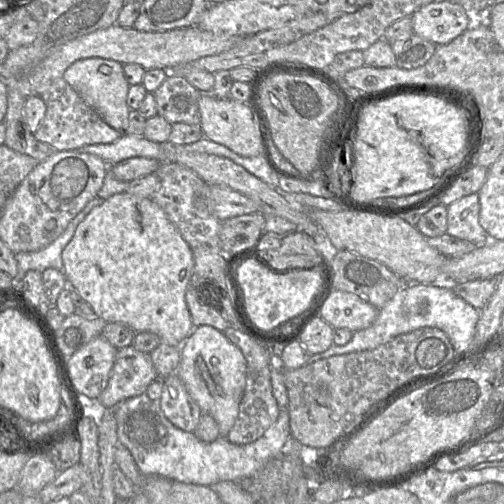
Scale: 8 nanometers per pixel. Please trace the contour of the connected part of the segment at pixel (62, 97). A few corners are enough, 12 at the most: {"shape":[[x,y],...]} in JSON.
{"shape":[[63,77],[40,97],[33,135],[56,151],[112,143],[106,124]]}

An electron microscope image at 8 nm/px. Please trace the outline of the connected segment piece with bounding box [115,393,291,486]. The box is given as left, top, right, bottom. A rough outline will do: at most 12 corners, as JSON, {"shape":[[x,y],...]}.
{"shape":[[146,393],[115,407],[118,440],[143,474],[239,482],[291,438],[289,412],[248,444],[203,442]]}

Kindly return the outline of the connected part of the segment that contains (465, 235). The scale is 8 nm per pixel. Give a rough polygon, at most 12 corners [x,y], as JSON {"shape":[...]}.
{"shape":[[478,193],[447,206],[446,233],[482,247]]}

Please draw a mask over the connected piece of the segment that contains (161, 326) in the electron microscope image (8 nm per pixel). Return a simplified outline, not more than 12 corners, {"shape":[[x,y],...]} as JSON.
{"shape":[[150,197],[94,207],[62,252],[97,317],[180,347],[194,254]]}

